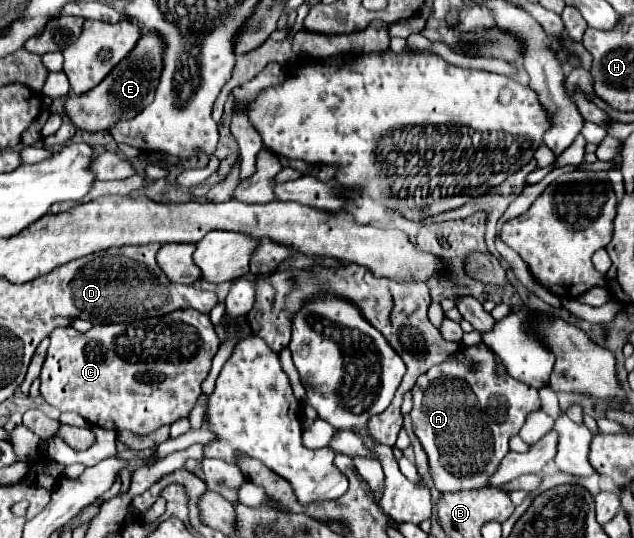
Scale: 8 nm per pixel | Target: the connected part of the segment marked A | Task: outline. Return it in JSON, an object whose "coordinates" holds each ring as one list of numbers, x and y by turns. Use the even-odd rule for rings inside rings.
{"coordinates":[[484,343,458,347,458,351,448,355,440,365,434,365,424,375,420,375,416,385,412,387,412,401,412,427,424,451,428,453,430,473,440,493,486,487,488,477,496,471,496,465,500,465,504,455,510,451,510,437,518,435,520,427,532,411,540,409,540,397,534,387,516,381,510,375,496,375,494,351]]}

